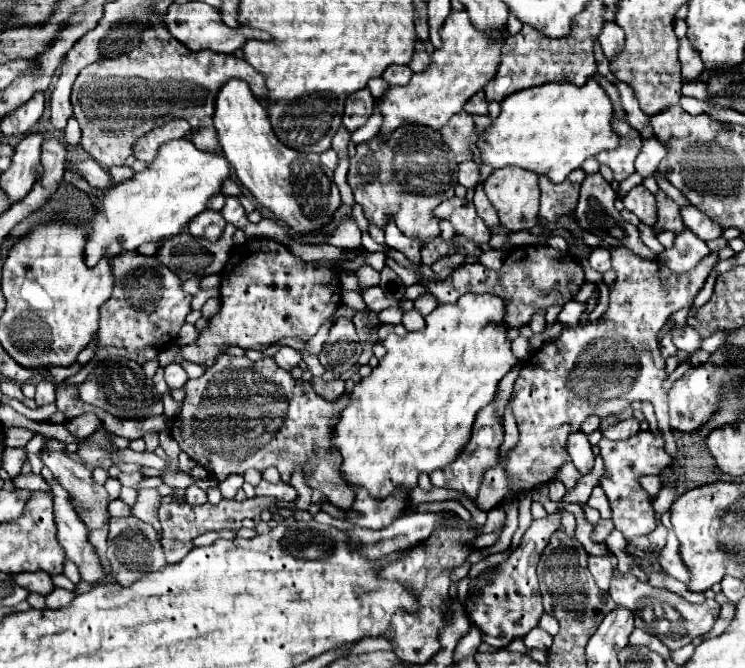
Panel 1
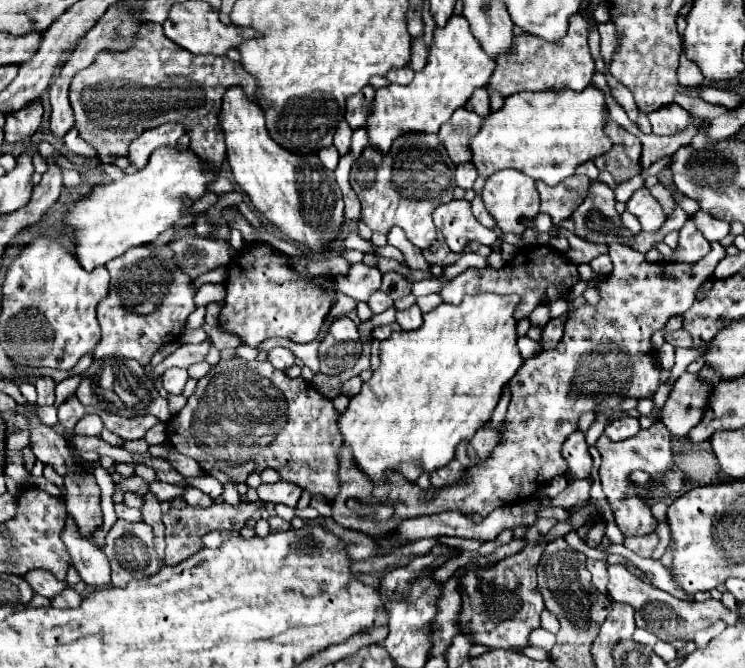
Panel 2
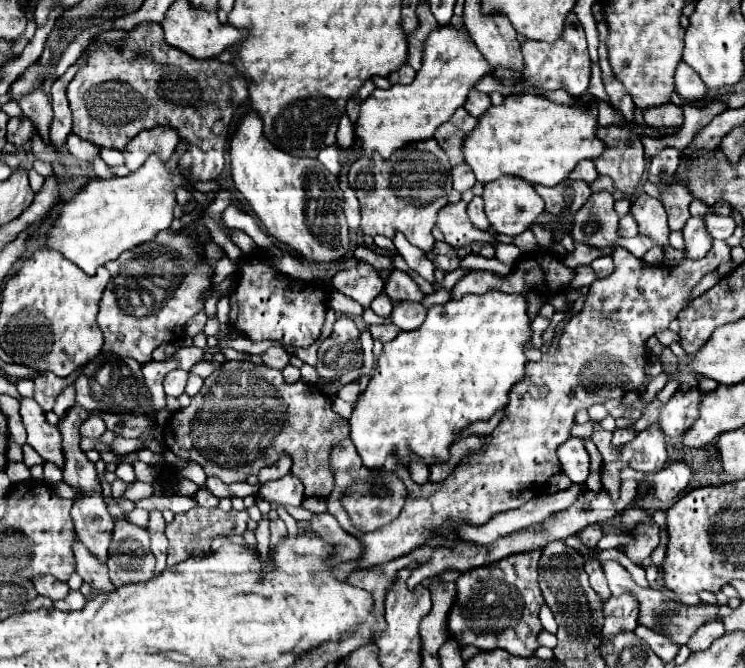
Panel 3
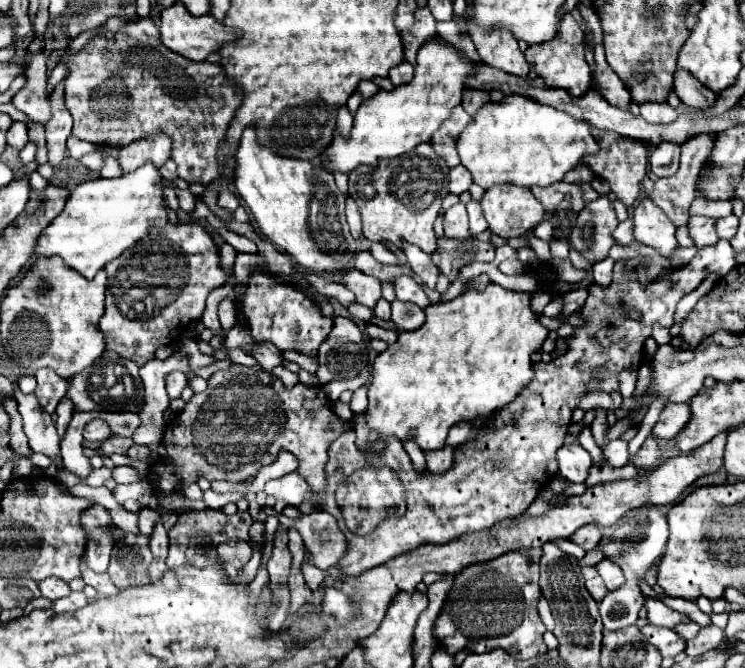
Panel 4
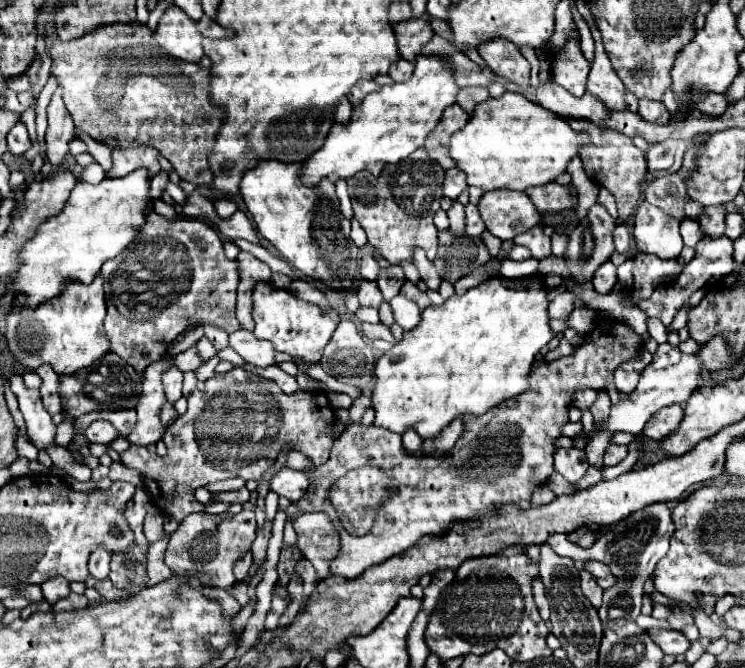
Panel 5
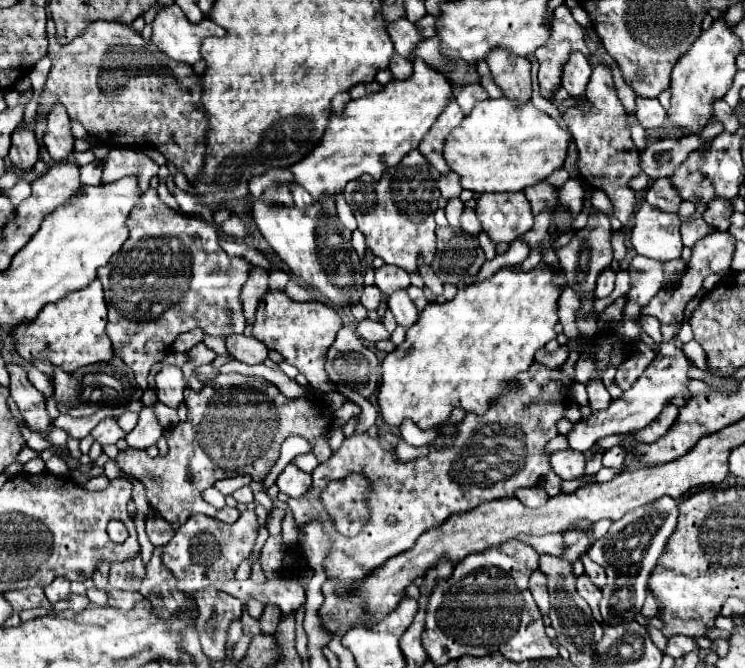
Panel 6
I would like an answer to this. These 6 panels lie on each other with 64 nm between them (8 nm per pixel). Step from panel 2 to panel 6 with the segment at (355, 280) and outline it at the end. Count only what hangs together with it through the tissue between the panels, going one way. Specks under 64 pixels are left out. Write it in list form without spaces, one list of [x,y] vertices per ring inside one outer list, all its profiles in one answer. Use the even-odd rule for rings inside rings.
[[[364,286],[364,292],[362,292],[362,306],[368,308],[368,310],[376,310],[380,306],[380,298],[382,298],[382,292],[378,290],[378,286]]]

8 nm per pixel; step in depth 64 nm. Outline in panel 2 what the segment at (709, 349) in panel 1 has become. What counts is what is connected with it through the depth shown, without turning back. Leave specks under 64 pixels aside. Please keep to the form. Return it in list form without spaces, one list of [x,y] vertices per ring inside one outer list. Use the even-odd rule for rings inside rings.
[[[706,343],[700,348],[676,348],[675,349],[675,364],[671,370],[671,375],[669,382],[673,385],[676,380],[687,370],[687,367],[690,363],[695,361],[699,356],[702,356],[706,353],[710,344]]]

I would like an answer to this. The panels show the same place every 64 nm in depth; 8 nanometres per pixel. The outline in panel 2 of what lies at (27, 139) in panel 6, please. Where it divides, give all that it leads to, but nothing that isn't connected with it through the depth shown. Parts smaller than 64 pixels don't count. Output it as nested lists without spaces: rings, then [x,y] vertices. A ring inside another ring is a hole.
[[[34,100],[26,104],[24,108],[8,114],[6,124],[4,124],[6,142],[22,142],[24,138],[28,138],[30,134],[38,130],[40,122],[42,122],[42,102],[40,100]]]

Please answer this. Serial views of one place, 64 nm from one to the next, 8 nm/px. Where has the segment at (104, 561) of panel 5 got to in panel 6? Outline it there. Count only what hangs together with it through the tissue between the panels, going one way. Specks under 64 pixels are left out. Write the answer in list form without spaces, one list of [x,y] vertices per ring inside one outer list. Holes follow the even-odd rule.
[[[100,564],[100,568],[96,568],[92,580],[94,580],[98,590],[106,588],[106,584],[108,584],[108,570],[110,570],[110,564]]]

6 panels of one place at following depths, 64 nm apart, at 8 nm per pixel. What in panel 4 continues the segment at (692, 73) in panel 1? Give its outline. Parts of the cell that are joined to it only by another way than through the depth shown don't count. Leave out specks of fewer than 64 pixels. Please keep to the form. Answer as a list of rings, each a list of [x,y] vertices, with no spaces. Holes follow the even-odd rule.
[[[676,70],[674,76],[674,92],[686,106],[696,110],[704,110],[716,100],[716,94],[712,90],[704,88],[704,84],[700,84],[694,76],[688,76],[688,72],[680,70]]]

